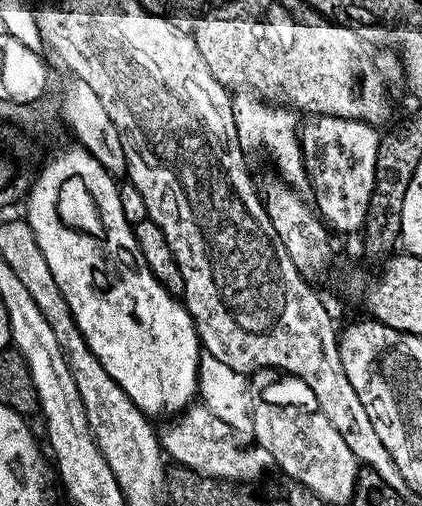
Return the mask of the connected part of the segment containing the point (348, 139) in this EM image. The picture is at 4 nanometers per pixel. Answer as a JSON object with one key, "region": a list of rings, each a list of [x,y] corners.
{"region":[[[318,114],[299,127],[298,141],[307,185],[312,185],[315,209],[333,231],[356,230],[364,225],[375,186],[375,166],[381,135],[377,127],[354,118]]]}

